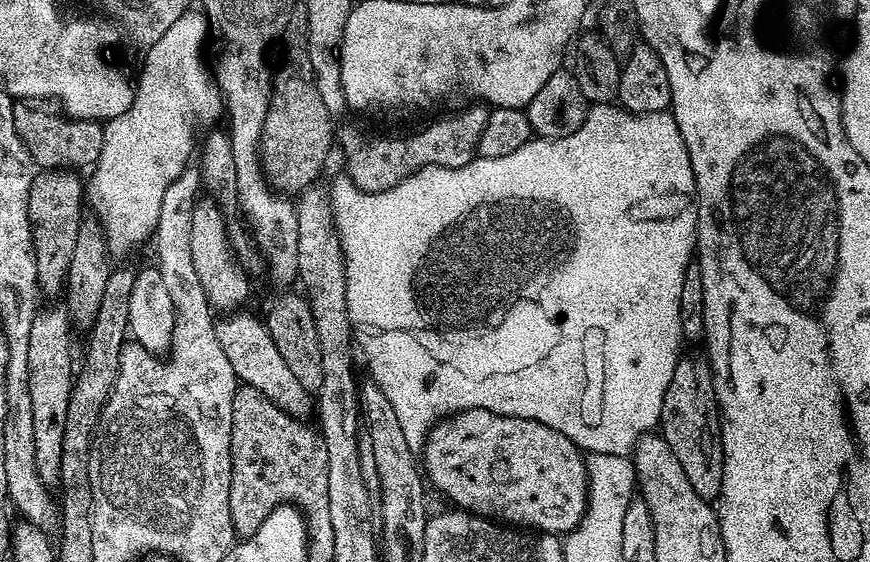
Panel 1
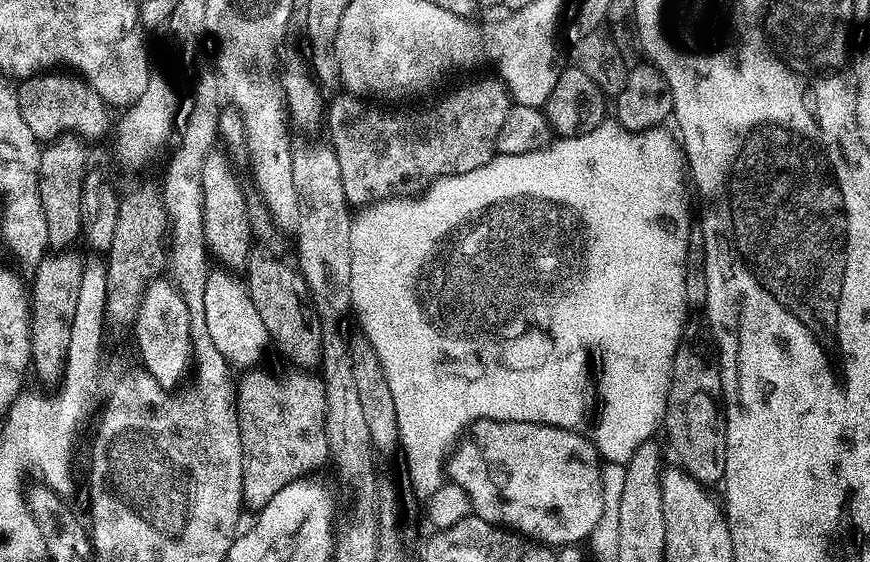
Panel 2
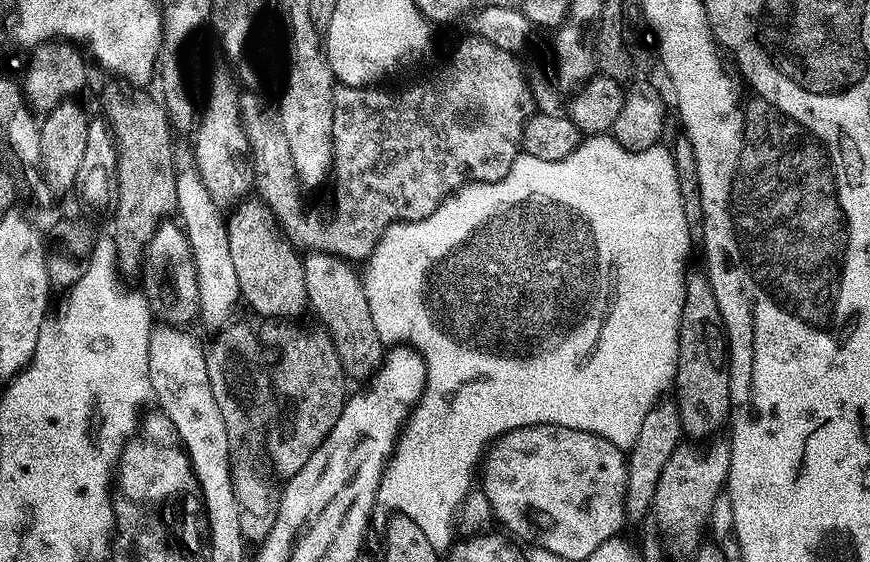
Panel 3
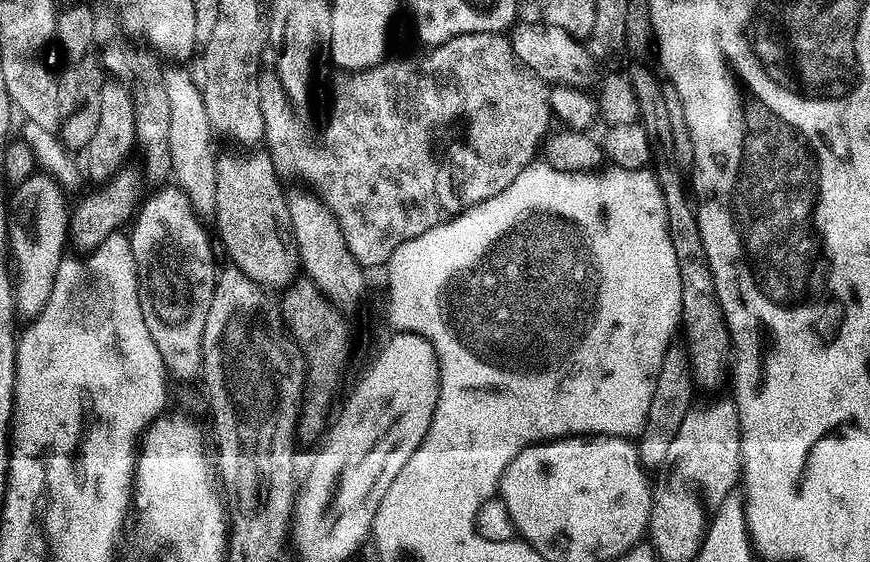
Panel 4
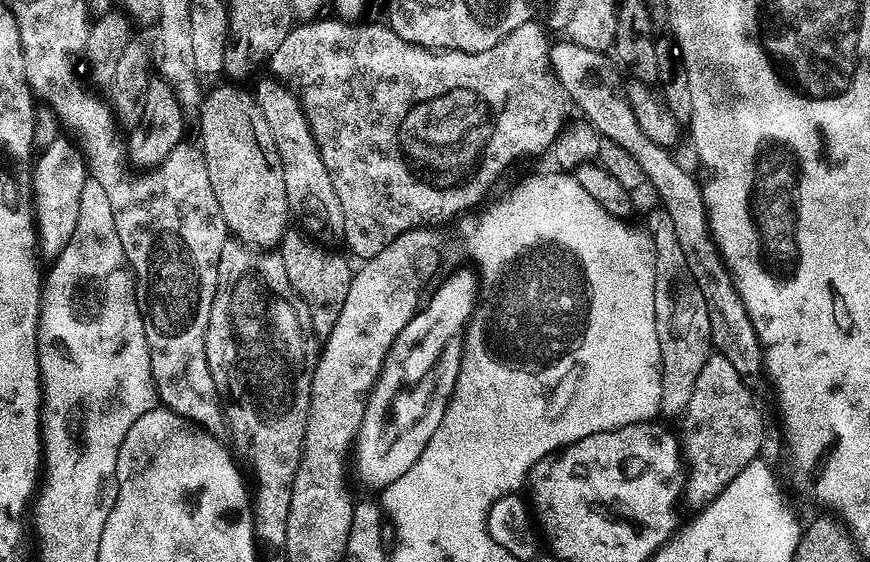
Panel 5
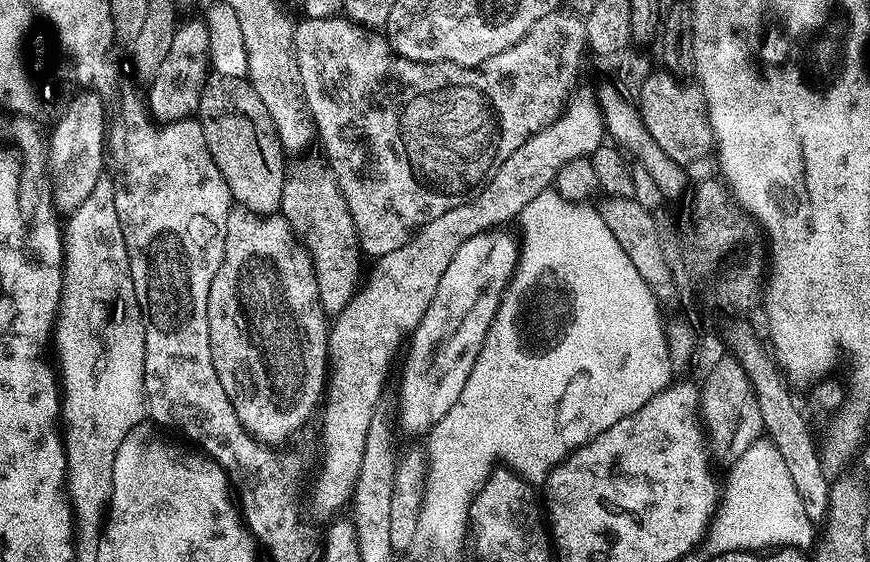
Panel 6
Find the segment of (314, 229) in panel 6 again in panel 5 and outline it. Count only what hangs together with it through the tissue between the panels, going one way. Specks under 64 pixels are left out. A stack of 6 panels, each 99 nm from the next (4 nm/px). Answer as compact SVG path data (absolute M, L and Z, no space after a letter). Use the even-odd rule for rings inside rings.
M300 230L285 232L283 240L278 245L278 255L286 266L290 286L299 294L300 299L306 302L312 325L317 337L320 338L327 338L330 330L334 330L338 314L342 314L342 302L346 302L346 294L350 290L354 271L353 265L348 265L334 252L336 251L306 238L305 233Z

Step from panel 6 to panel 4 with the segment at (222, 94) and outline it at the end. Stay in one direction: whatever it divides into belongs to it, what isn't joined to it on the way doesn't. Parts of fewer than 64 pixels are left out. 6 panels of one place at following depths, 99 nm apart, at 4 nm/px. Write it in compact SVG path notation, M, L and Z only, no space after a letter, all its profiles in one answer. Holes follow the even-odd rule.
M267 151L228 152L216 158L216 228L231 263L242 274L269 290L292 283L298 272L296 245L288 213L286 188L280 185L278 165Z

